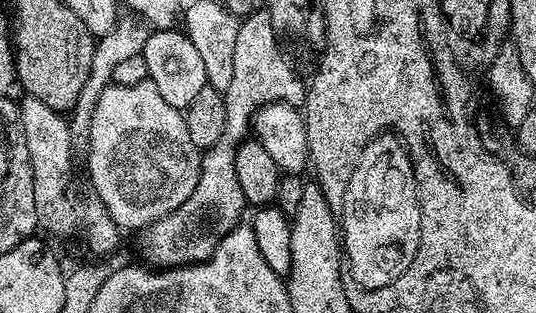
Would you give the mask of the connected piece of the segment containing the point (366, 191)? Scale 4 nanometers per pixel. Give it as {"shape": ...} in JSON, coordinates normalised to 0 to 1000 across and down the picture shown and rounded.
{"shape":[[[737,425],[707,428],[672,489],[660,550],[653,562],[653,588],[646,588],[642,661],[631,687],[631,706],[638,738],[638,812],[646,827],[647,872],[677,923],[715,920],[765,856],[785,773],[784,633],[776,623],[776,565],[769,546],[769,505]]]}

